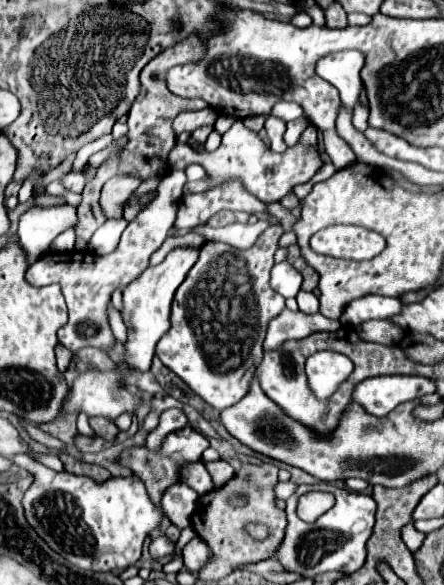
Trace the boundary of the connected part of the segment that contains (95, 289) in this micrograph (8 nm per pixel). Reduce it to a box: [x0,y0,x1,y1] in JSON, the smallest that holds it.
[25,170,187,354]

